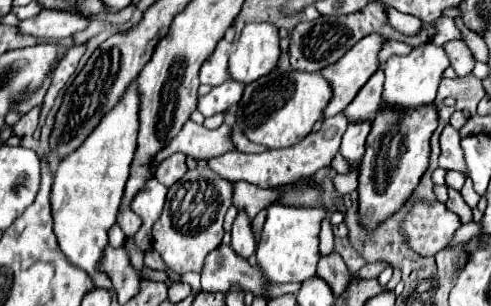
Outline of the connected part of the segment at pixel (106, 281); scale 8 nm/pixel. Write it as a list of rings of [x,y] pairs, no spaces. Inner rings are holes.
[[[133,83],[125,91],[125,97],[119,101],[119,105],[101,119],[101,123],[85,139],[85,143],[59,163],[51,189],[53,225],[61,253],[71,265],[87,269],[93,285],[107,289],[111,287],[111,279],[99,269],[99,265],[107,247],[107,233],[117,219],[123,189],[129,177],[129,165],[137,147],[137,109],[139,97],[137,85]]]

